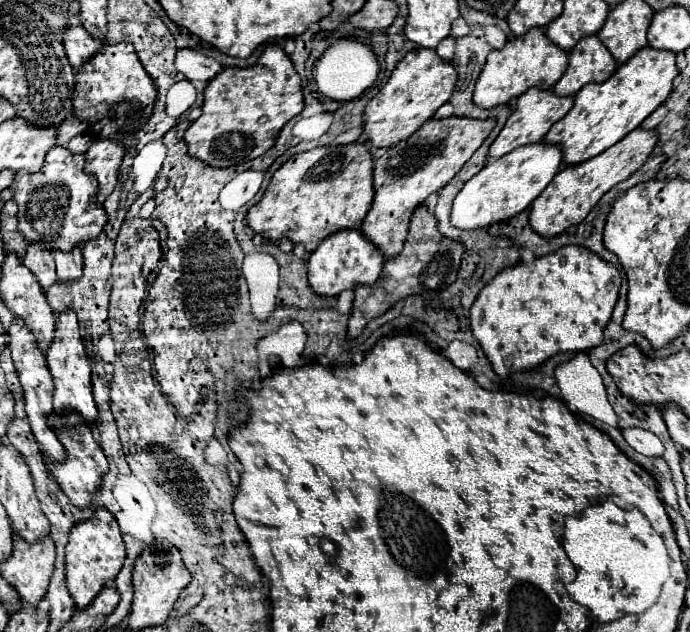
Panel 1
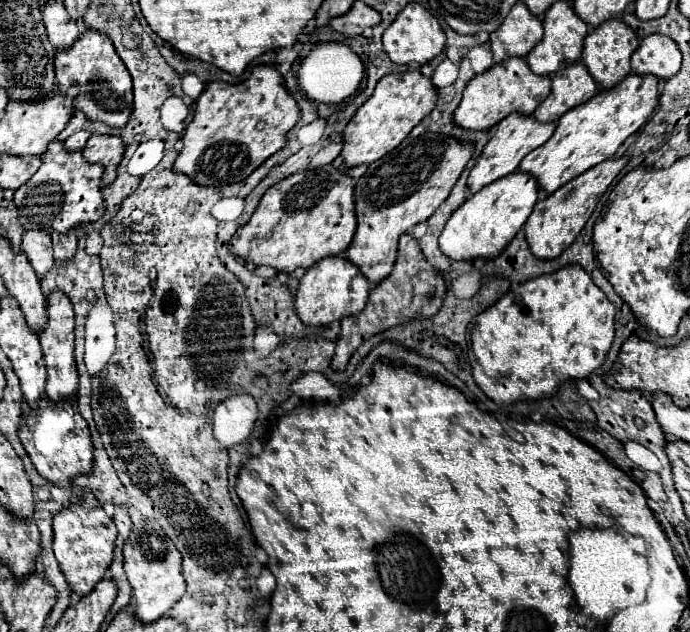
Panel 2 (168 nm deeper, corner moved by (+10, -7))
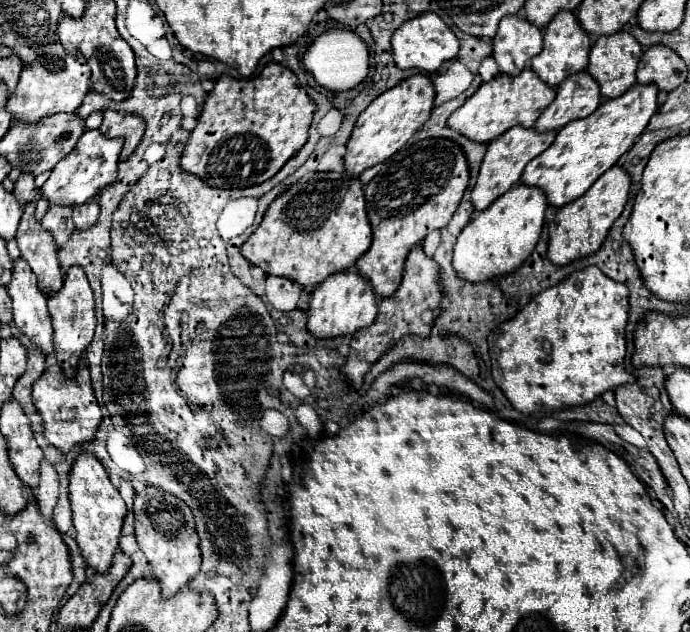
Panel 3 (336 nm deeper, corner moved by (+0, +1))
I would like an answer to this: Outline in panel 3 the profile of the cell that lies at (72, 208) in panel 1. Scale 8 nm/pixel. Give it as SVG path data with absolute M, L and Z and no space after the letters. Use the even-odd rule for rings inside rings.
M99 129L85 131L83 137L79 139L79 145L51 171L49 181L41 187L43 195L49 199L49 203L65 203L65 205L87 203L91 197L99 195L107 185L115 181L121 149L123 149L123 137L109 139L101 135Z

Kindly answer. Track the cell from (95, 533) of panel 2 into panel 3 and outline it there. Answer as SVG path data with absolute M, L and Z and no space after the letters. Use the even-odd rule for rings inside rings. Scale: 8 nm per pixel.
M83 451L73 463L73 469L69 475L69 497L71 497L71 509L73 509L73 525L77 531L75 539L79 543L83 559L95 571L105 573L111 565L113 555L117 553L127 507L119 491L109 481L101 461L89 451Z

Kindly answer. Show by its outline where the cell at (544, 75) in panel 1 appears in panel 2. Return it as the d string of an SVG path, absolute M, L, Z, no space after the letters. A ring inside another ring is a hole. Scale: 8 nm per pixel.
M509 57L501 63L495 63L491 69L475 75L469 81L463 99L455 109L453 119L457 125L465 129L489 129L513 111L531 115L537 109L537 105L549 95L549 89L551 89L549 75L535 75L523 57Z

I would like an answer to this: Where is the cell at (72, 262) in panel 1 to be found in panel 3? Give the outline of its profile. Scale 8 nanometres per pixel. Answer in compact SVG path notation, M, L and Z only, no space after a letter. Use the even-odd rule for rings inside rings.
M91 199L85 205L75 205L73 207L73 221L77 229L87 229L91 227L99 217L99 199Z

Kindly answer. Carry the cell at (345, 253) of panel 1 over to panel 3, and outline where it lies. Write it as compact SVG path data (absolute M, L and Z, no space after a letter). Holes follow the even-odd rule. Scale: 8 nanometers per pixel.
M355 271L335 273L327 277L317 289L311 293L311 303L307 311L307 329L317 339L333 339L353 335L359 329L369 327L377 317L377 297L367 281L359 279Z

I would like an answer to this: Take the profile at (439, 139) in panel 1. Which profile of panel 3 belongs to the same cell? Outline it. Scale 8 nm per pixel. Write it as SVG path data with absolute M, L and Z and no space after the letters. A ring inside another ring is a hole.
M451 141L411 143L381 163L377 177L365 187L373 243L355 265L357 273L369 281L381 299L391 297L399 287L403 265L411 247L419 245L429 231L447 227L463 199L467 185L467 161L463 161L463 151L459 145L451 145Z

